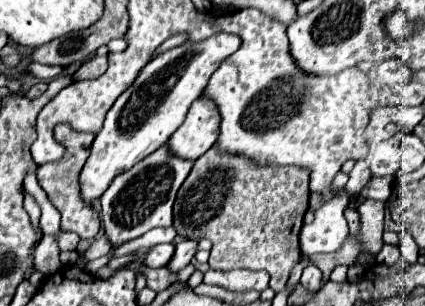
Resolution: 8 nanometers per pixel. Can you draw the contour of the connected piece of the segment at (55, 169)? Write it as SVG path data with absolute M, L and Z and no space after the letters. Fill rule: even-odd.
M60 124L60 126L56 126L54 136L58 142L62 142L66 146L66 154L58 162L38 166L38 172L36 172L38 184L48 194L50 202L60 210L62 230L76 232L80 238L96 238L96 234L100 230L100 218L92 206L84 206L84 202L80 202L80 188L78 188L78 174L88 158L88 146L92 144L94 134L80 134L80 132L70 130L70 126L66 126L66 124Z

